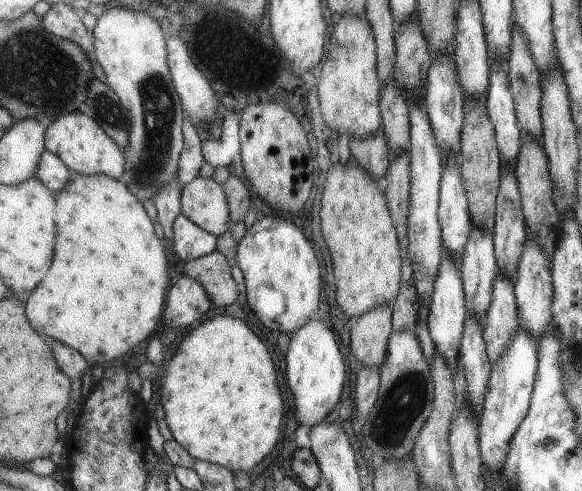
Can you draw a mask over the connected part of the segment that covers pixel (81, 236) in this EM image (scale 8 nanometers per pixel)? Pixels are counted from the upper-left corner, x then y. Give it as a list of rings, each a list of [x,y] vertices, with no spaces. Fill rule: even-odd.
[[[71,172],[70,179],[64,184],[61,190],[55,192],[55,247],[56,251],[52,254],[52,265],[48,267],[48,273],[42,279],[42,283],[32,290],[25,302],[25,314],[32,329],[39,335],[52,337],[64,345],[70,346],[72,349],[80,352],[84,356],[87,363],[95,366],[96,363],[104,363],[104,361],[112,361],[120,359],[122,355],[129,353],[134,345],[138,345],[140,341],[144,341],[146,337],[152,335],[158,319],[163,313],[162,305],[164,305],[164,293],[166,293],[166,285],[168,285],[168,277],[166,277],[166,253],[164,246],[154,235],[152,231],[152,223],[148,219],[148,215],[144,213],[144,206],[132,195],[130,189],[122,182],[104,174],[82,175]]]

